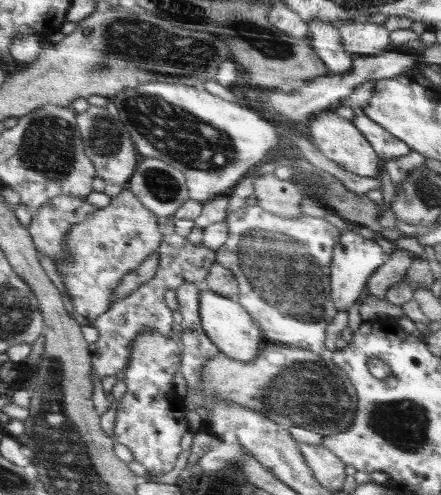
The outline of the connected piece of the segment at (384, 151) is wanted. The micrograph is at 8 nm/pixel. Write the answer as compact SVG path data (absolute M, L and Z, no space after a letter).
M362 111L357 112L352 122L373 146L375 153L378 153L384 161L407 155L412 151L403 140L395 137L390 131L369 119Z

